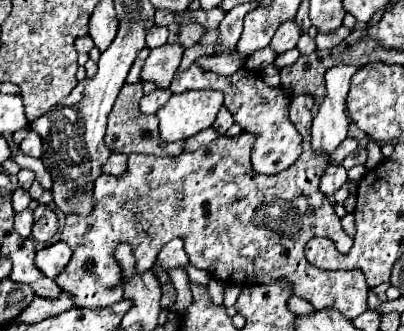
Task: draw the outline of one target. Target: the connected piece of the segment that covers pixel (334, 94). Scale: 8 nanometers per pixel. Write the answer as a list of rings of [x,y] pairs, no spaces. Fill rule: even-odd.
[[[336,65],[326,71],[326,97],[312,125],[314,151],[324,151],[332,155],[336,147],[346,139],[346,95],[350,91],[350,79],[358,69],[360,67],[356,65]]]

